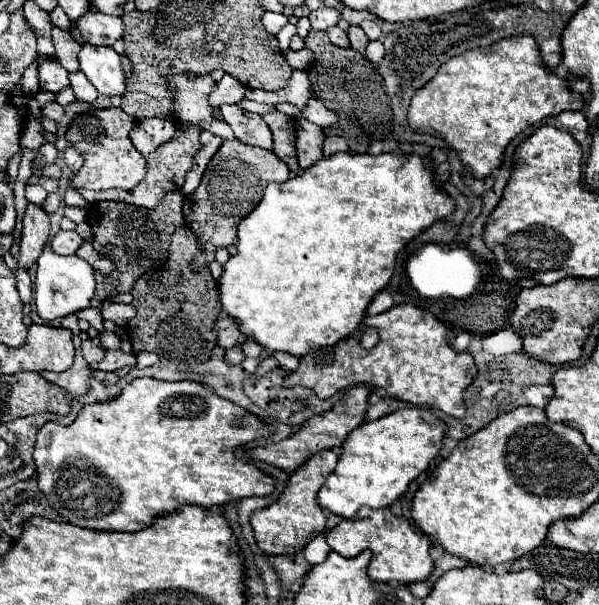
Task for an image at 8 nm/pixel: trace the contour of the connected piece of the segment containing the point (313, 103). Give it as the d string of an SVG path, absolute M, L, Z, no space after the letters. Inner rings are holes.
M310 98L308 100L308 106L306 106L306 110L304 110L302 116L306 120L322 126L322 128L330 128L332 124L338 124L338 114L332 112L332 110L328 110L318 98Z

